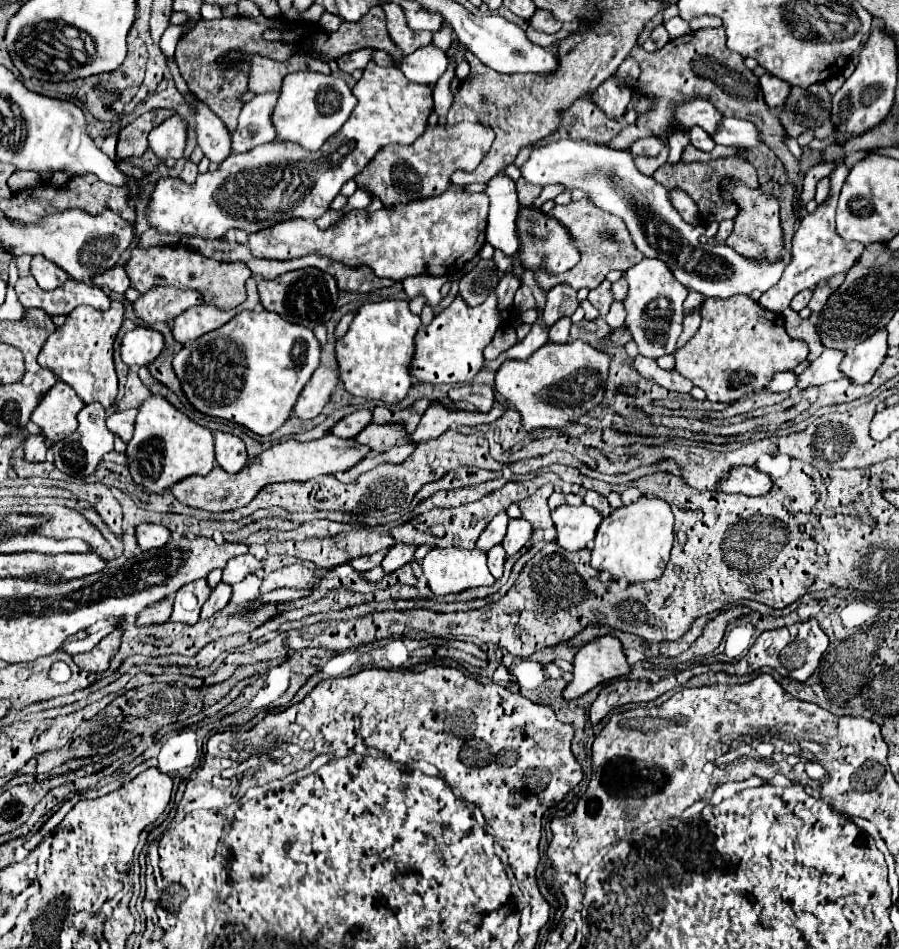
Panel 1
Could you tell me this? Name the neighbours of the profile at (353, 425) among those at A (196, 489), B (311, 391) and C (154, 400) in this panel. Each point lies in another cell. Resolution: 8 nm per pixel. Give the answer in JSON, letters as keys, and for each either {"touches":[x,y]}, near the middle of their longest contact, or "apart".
{"A":{"touches":[340,437]},"B":"apart","C":"apart"}

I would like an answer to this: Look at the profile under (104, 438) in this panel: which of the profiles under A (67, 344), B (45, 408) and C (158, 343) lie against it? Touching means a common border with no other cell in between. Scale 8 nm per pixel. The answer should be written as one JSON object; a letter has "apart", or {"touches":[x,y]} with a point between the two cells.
{"A":{"touches":[97,401]},"B":{"touches":[74,430]},"C":"apart"}

